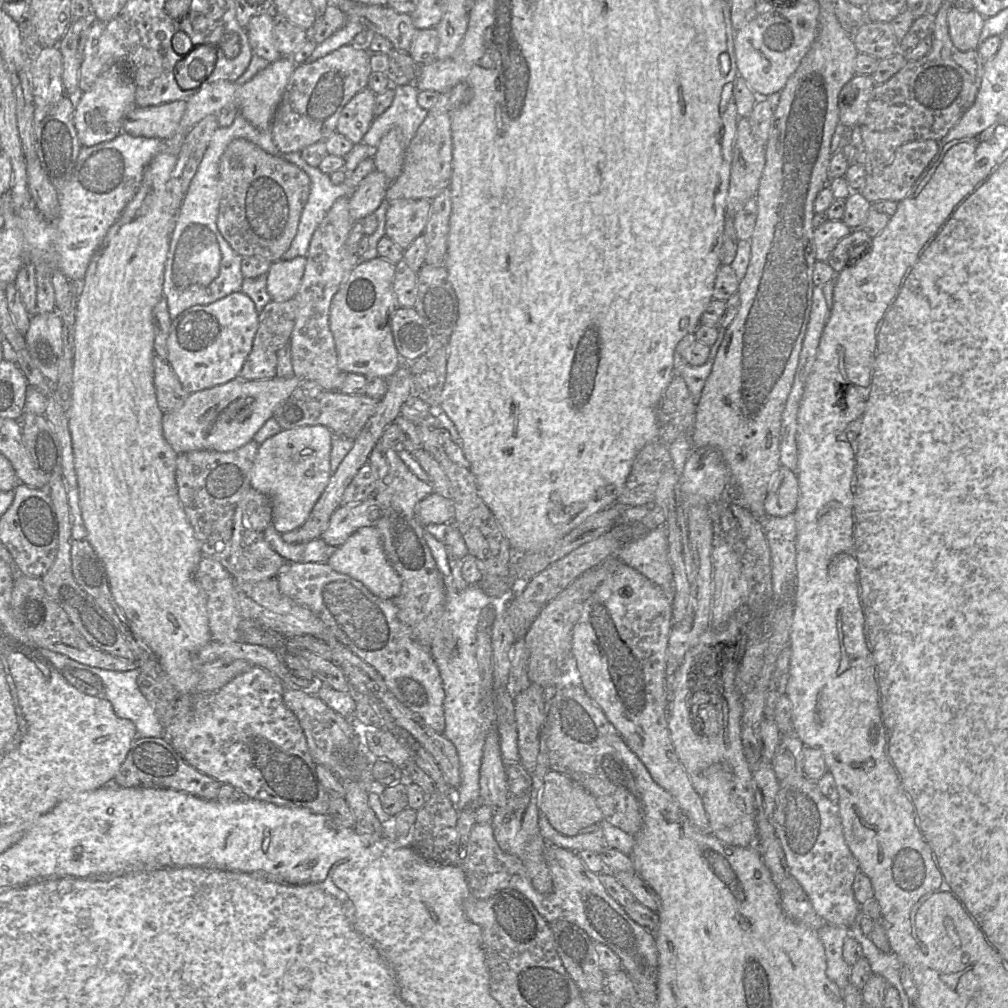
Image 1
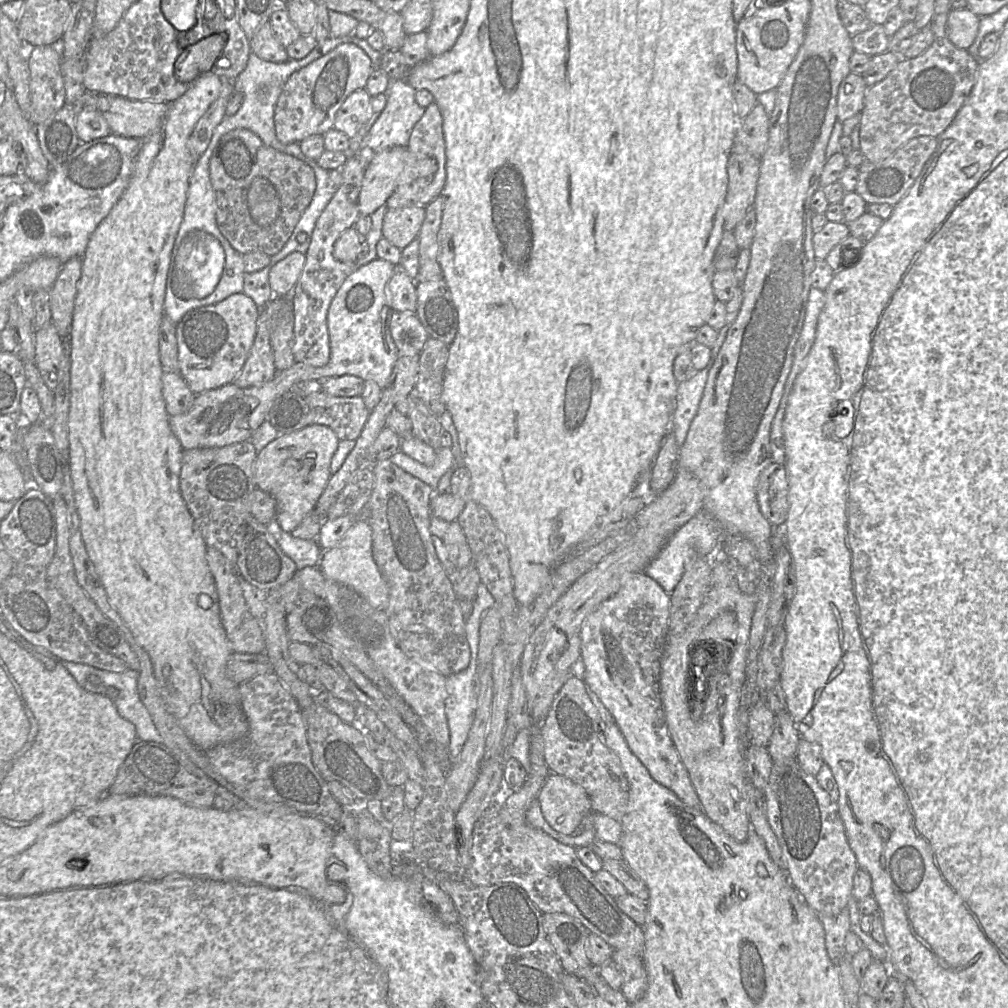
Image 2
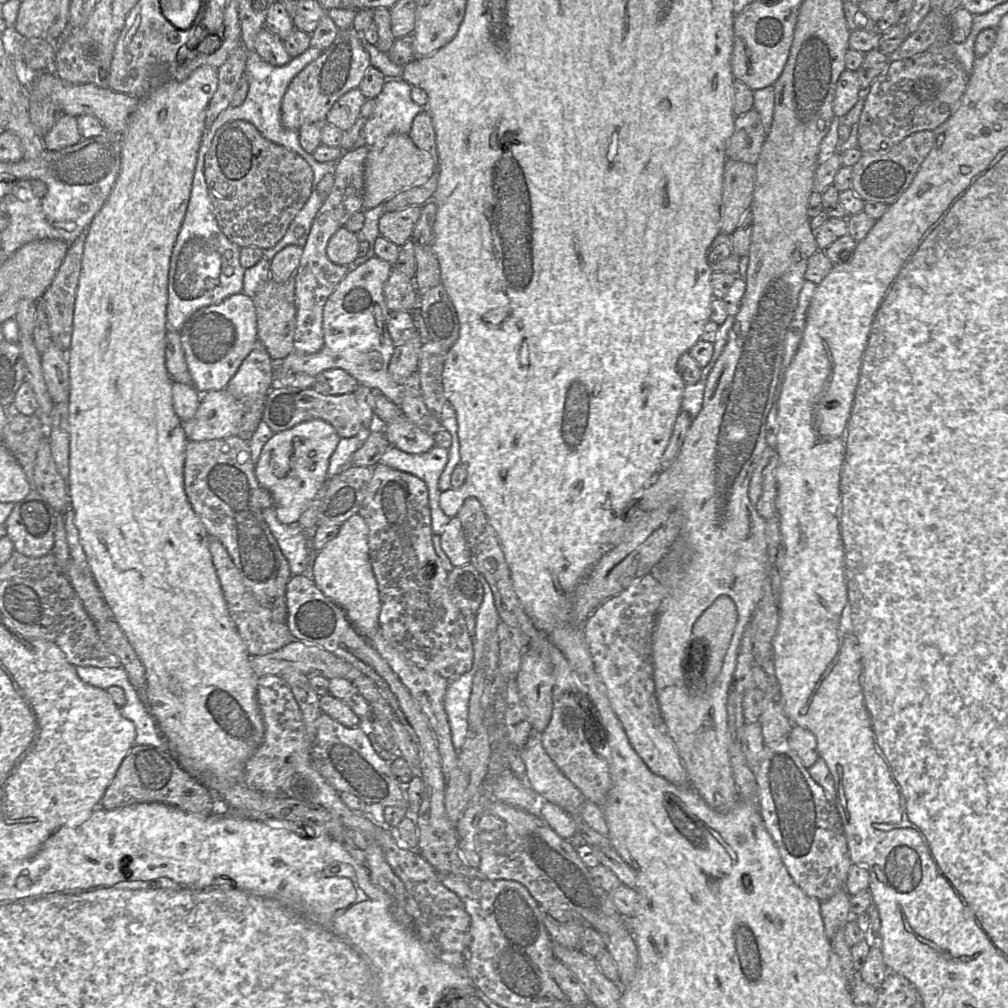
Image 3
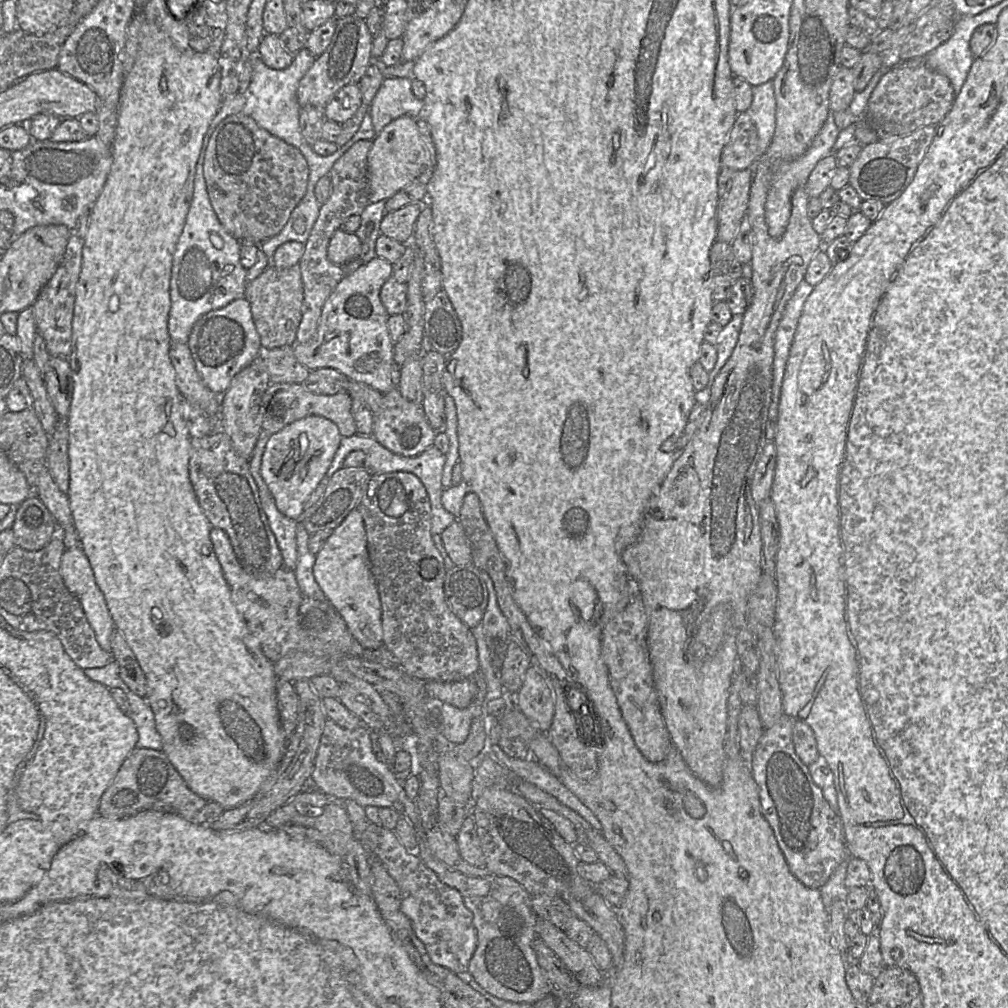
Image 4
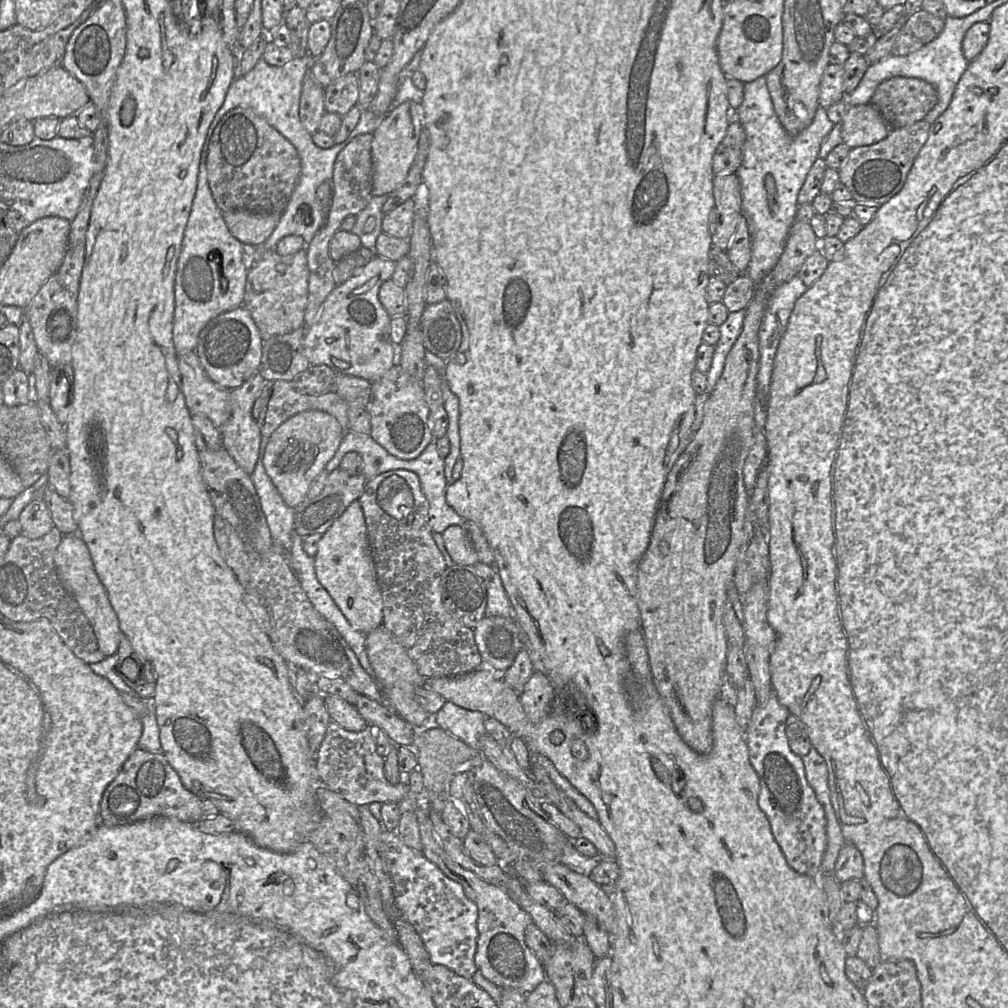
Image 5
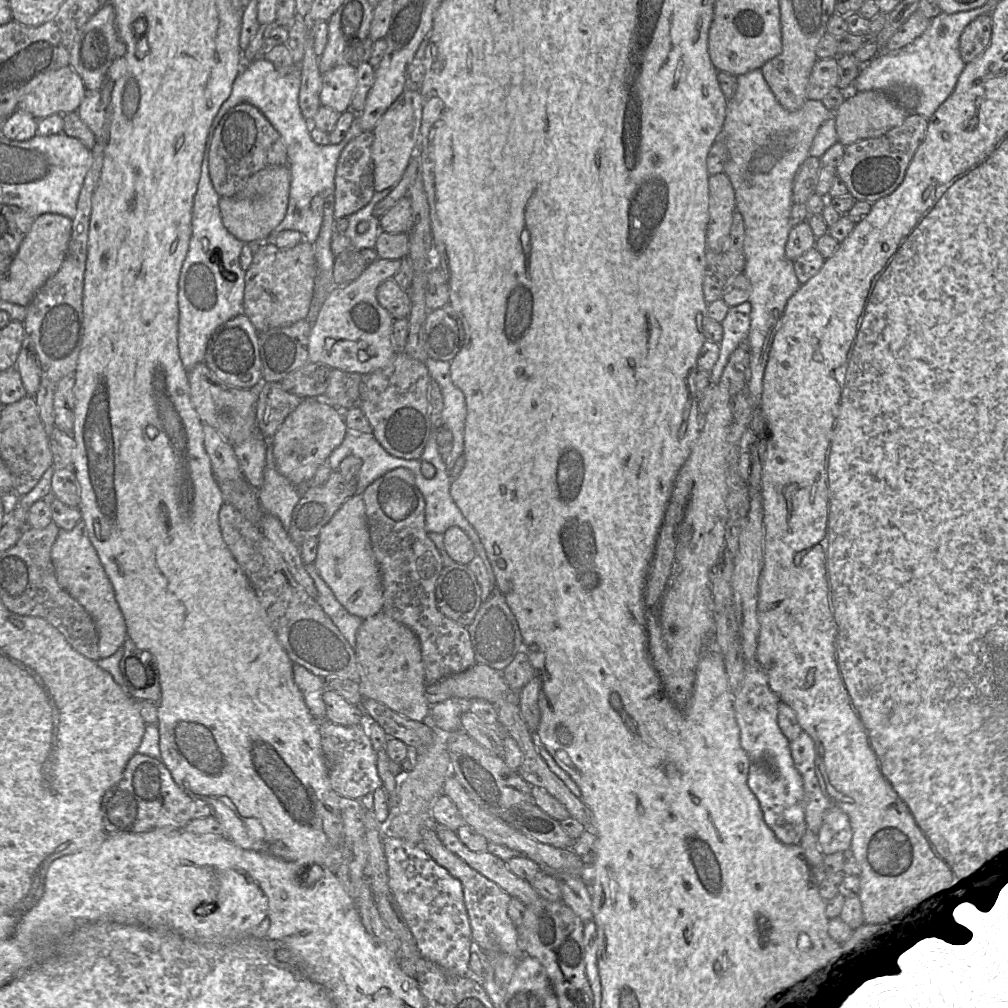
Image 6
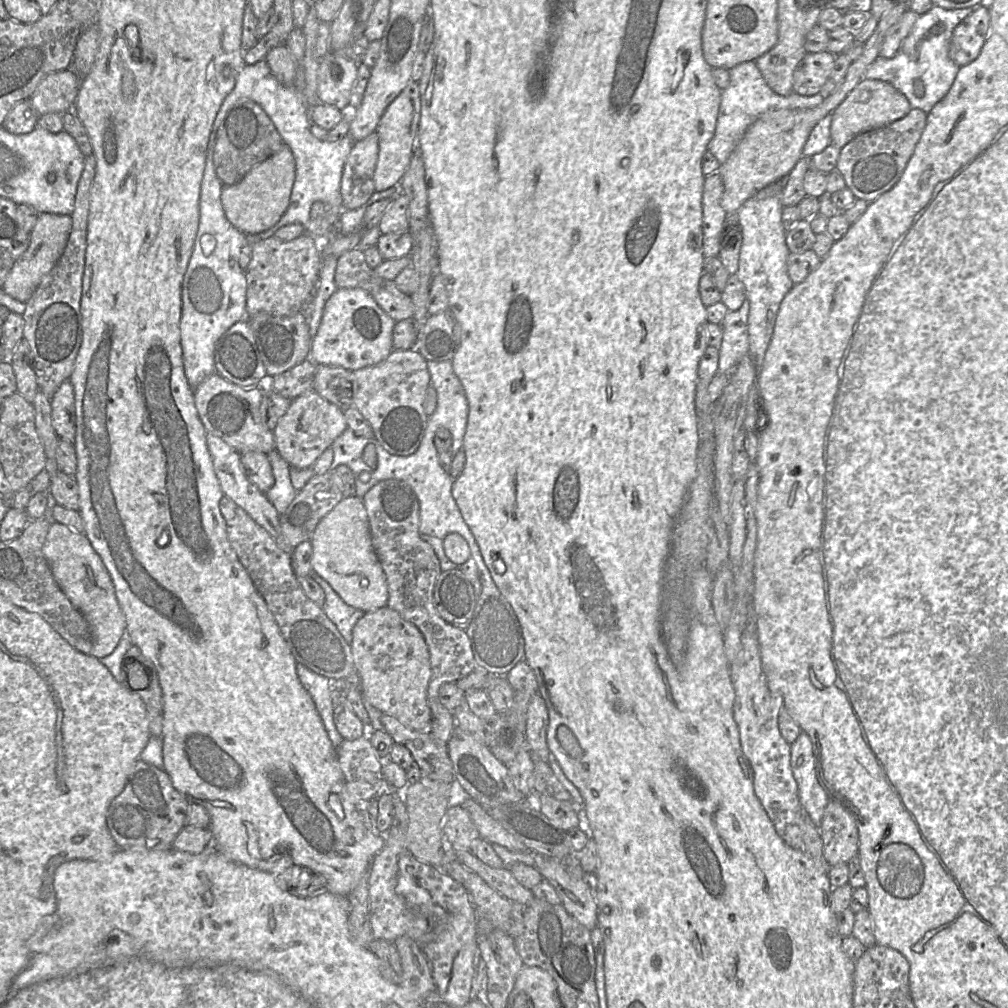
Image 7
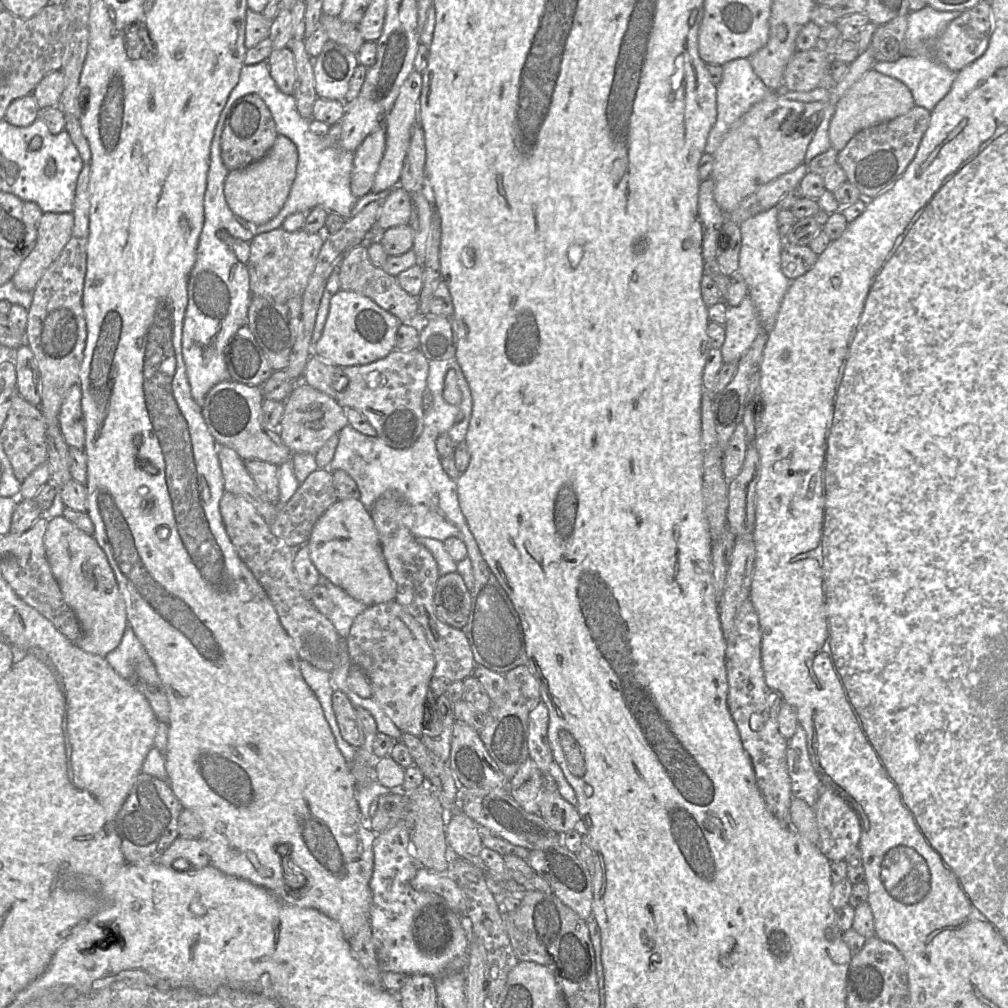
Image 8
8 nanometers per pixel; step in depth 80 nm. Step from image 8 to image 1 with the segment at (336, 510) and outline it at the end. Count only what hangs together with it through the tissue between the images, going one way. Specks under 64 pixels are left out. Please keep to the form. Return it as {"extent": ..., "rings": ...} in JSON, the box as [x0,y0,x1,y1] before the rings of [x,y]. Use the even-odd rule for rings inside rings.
{"extent":[327,527,401,599],"rings":[[[361,527],[340,546],[336,547],[327,564],[336,572],[361,582],[372,594],[382,599],[393,599],[401,590],[401,579],[384,553],[381,533],[377,527]]]}

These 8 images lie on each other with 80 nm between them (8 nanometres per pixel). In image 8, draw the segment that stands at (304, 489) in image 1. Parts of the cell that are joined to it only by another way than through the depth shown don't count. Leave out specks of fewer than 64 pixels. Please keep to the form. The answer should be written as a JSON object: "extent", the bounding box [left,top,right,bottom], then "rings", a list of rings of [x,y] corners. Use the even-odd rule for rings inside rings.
{"extent":[278,382,347,454],"rings":[[[305,382],[297,383],[285,401],[278,432],[283,443],[292,453],[316,454],[325,442],[347,426],[346,409],[335,399]]]}

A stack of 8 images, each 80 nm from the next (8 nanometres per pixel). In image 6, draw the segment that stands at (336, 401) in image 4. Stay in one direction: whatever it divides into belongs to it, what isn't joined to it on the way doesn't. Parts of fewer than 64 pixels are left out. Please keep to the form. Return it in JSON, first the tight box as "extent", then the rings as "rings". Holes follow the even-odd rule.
{"extent":[251,382,304,439],"rings":[[[262,382],[251,389],[257,390],[256,425],[263,437],[271,439],[285,418],[304,398],[282,388],[280,382]]]}

